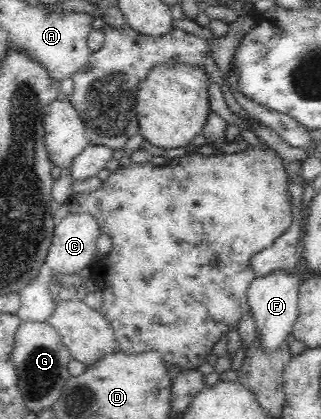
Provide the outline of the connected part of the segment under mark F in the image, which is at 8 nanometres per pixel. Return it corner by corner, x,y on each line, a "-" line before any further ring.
301,267
292,274
275,269
270,276
255,277
248,287
245,294
248,309
254,319
257,338
262,341
265,352
274,352
291,339
298,318
298,286
303,274

